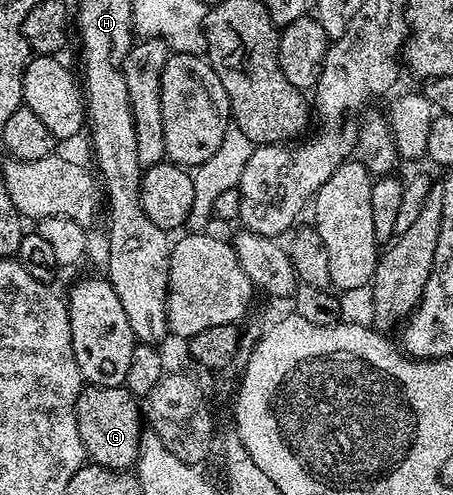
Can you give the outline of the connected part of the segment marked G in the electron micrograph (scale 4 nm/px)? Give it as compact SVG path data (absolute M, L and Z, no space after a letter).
M86 385L82 389L75 404L75 424L90 463L122 472L136 463L143 433L143 410L137 402L138 399L126 385Z

